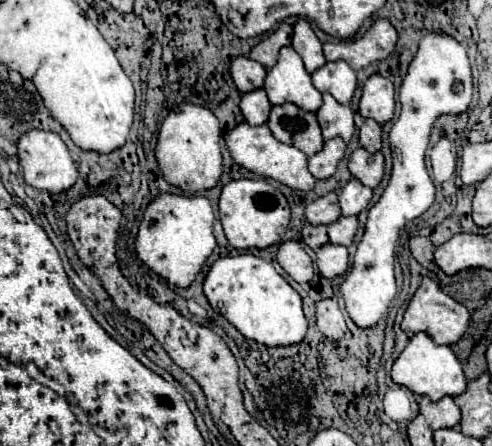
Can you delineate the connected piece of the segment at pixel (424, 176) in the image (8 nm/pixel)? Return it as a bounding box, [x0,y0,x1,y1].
[340,32,472,328]

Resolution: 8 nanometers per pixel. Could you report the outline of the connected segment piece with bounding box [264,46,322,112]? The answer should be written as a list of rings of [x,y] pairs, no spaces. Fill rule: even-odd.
[[[290,46],[282,48],[276,66],[268,70],[264,90],[272,104],[292,102],[306,112],[316,112],[322,106],[322,94],[314,88],[302,58]]]

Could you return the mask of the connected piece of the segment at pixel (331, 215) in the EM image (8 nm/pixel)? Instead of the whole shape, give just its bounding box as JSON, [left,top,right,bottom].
[306,192,340,226]

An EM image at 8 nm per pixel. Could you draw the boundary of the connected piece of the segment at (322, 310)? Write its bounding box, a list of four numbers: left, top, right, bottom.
[316,296,346,340]

